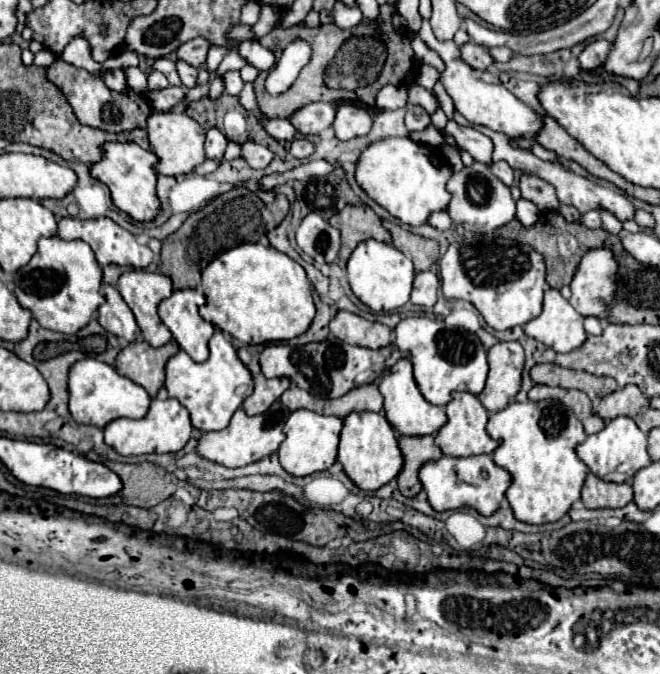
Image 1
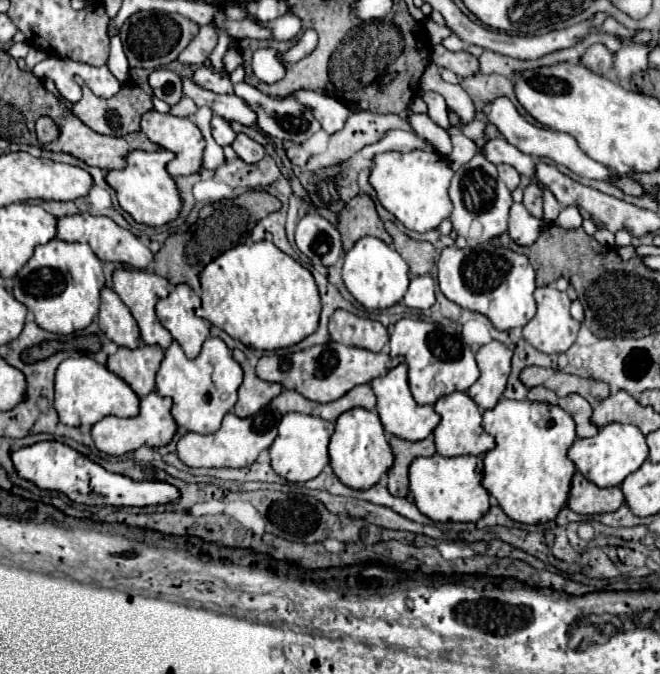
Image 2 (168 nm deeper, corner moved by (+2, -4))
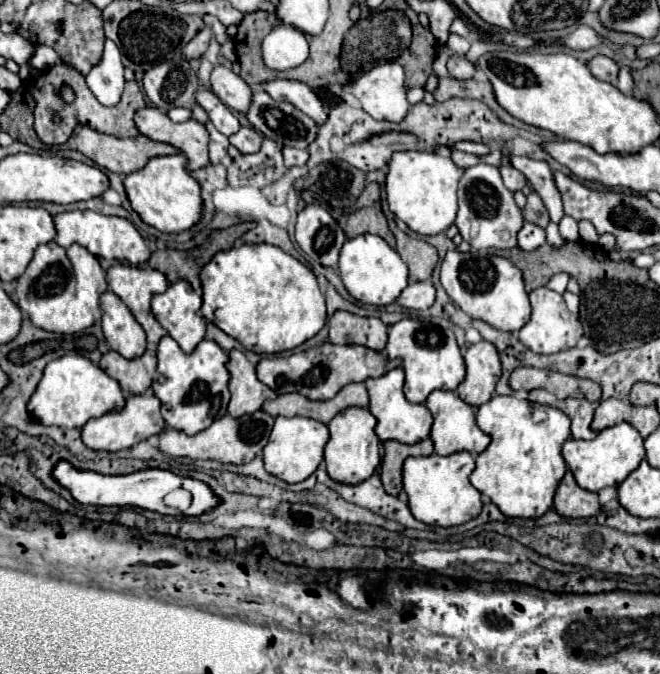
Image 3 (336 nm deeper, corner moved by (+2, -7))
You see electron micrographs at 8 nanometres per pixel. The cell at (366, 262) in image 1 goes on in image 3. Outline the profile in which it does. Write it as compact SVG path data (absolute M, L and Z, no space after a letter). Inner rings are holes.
M361 234L343 244L339 254L339 276L355 300L363 304L387 306L395 302L407 286L407 264L383 238L375 234Z

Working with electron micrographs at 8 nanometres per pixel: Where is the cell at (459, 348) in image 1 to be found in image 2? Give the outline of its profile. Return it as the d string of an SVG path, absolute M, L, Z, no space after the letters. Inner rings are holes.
M407 317L393 325L389 347L391 357L405 357L409 365L409 387L415 401L421 405L435 405L437 399L453 391L467 391L479 379L475 353L463 343L461 333L455 327L443 327Z

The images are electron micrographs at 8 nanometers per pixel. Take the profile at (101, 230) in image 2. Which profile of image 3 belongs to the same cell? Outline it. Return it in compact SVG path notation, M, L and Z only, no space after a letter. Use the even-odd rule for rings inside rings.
M83 210L83 212L63 212L57 214L53 218L55 222L55 242L59 246L71 246L71 244L79 244L83 248L87 248L91 254L95 254L97 258L107 258L107 260L127 260L129 264L143 264L149 260L151 250L147 248L143 236L137 232L137 228L127 220L127 218L119 218L119 216L105 216L93 210Z

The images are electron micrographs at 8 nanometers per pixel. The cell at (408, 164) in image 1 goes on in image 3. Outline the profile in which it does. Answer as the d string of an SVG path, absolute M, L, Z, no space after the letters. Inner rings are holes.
M395 152L387 174L387 202L389 210L403 220L413 232L435 236L445 232L457 218L457 184L463 168L455 166L451 158L435 152Z

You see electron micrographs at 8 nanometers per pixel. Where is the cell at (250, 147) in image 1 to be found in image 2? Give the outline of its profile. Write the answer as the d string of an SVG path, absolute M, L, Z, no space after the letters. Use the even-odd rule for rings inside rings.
M237 135L233 141L233 151L245 161L245 163L259 163L259 159L265 157L265 149L263 145L259 145L257 141L249 139L247 135Z

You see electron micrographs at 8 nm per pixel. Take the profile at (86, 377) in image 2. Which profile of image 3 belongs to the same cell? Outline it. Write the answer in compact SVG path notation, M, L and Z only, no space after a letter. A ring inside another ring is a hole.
M67 354L47 362L39 386L31 394L27 402L27 410L41 424L61 426L61 428L83 428L87 420L103 416L111 410L119 410L125 404L125 396L119 384L109 378L99 366L95 366L89 358L79 354Z

